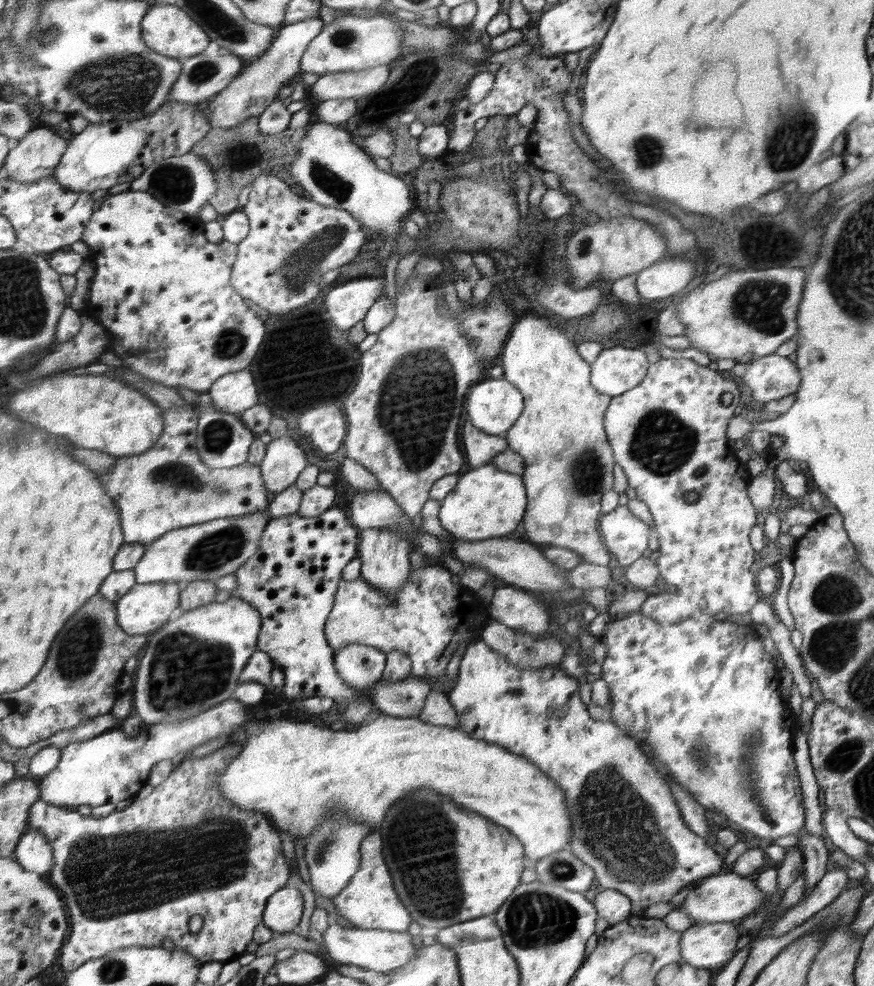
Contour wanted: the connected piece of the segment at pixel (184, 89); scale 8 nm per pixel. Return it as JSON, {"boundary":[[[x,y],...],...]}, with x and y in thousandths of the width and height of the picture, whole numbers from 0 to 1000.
{"boundary":[[[244,43],[236,51],[230,53],[231,57],[211,59],[207,77],[193,95],[193,102],[232,105],[236,104],[236,99],[240,99],[240,97],[252,94],[252,91],[256,92],[262,88],[265,79],[270,79],[279,71],[279,67],[277,67],[277,61],[272,57],[252,57],[249,50],[249,45]]]}

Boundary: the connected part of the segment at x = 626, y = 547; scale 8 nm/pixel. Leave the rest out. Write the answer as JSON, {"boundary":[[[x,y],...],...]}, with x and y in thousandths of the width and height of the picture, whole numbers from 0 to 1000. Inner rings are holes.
{"boundary":[[[707,512],[688,527],[689,548],[697,553],[707,572],[719,575],[727,571],[741,554],[741,533],[724,522],[716,512]]]}

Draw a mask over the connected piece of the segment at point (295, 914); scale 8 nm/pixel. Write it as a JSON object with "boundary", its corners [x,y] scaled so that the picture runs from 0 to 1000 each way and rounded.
{"boundary":[[[336,898],[316,904],[307,913],[301,935],[312,945],[328,946],[338,943],[346,929],[346,907]]]}

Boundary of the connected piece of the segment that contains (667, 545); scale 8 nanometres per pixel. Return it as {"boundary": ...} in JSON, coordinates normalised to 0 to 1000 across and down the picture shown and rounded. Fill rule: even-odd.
{"boundary":[[[756,362],[751,368],[744,369],[744,381],[738,381],[739,385],[735,384],[735,389],[730,394],[716,397],[716,402],[704,402],[701,408],[697,410],[696,418],[693,418],[693,438],[698,438],[697,449],[703,452],[703,462],[705,462],[705,471],[713,475],[713,480],[717,483],[717,488],[721,495],[728,497],[728,503],[735,509],[739,510],[748,527],[751,542],[753,542],[753,558],[749,563],[752,574],[755,580],[755,589],[757,592],[764,592],[776,596],[776,600],[785,600],[785,606],[789,611],[794,611],[794,615],[799,615],[799,619],[808,621],[808,623],[820,623],[820,627],[836,623],[856,622],[860,615],[867,611],[867,598],[865,598],[865,590],[860,586],[860,582],[856,580],[856,576],[863,570],[863,557],[858,554],[858,538],[862,538],[865,531],[865,517],[863,512],[854,501],[854,493],[859,488],[860,483],[857,481],[855,472],[840,469],[840,471],[828,471],[828,467],[838,465],[838,458],[833,454],[833,444],[831,444],[831,432],[844,412],[847,406],[847,398],[842,396],[842,389],[838,385],[826,383],[824,379],[819,379],[817,375],[808,371],[801,371],[789,364],[762,364]],[[835,398],[838,400],[838,409],[830,412],[824,404],[826,400]],[[789,497],[799,497],[799,507],[794,511],[783,511],[783,501]]]}

